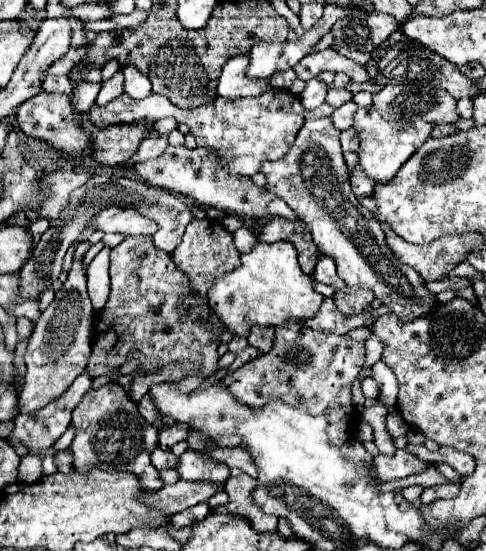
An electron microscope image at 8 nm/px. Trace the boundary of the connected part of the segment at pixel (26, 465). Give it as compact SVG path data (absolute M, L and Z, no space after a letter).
M23 456L19 464L19 482L33 484L41 478L41 458L39 456Z

